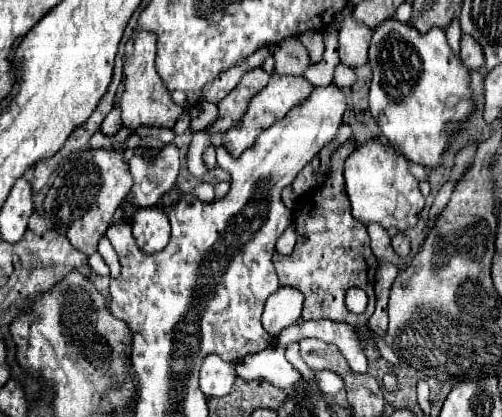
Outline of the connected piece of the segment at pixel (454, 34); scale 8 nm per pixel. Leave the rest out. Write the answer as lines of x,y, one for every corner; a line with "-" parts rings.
455,18
453,24
445,30
447,32
447,40
449,40
449,46
453,50
453,54
459,54
459,38
461,38
461,28
459,28
459,20

